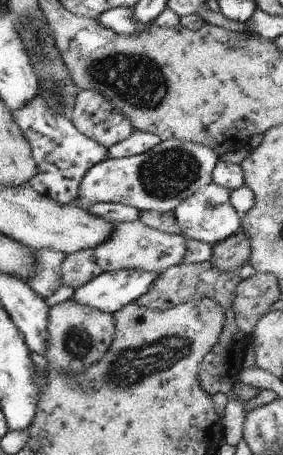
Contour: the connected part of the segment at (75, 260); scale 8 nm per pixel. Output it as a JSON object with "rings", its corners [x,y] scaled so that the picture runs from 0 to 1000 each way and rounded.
{"rings":[[[307,545],[307,549],[240,558],[219,580],[223,622],[265,635],[286,633],[318,615],[343,611],[360,598],[364,589],[336,576],[336,545]]]}

